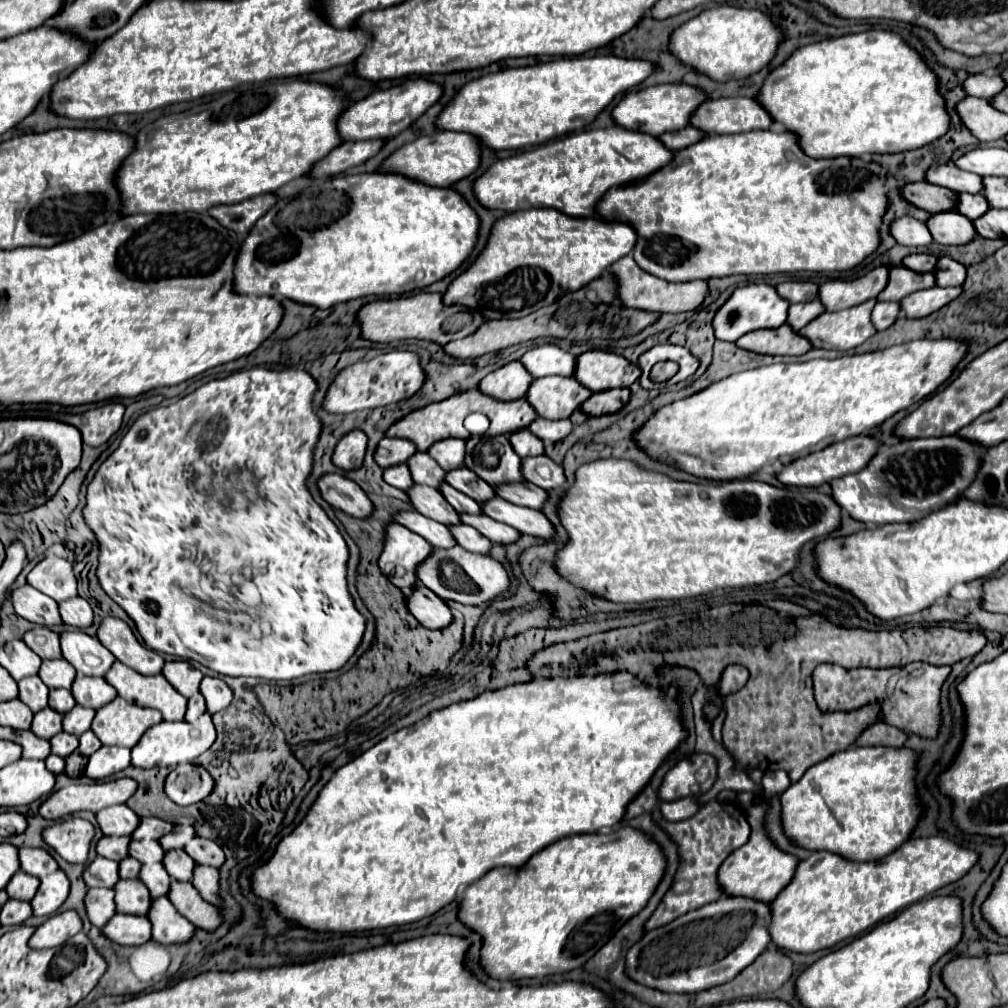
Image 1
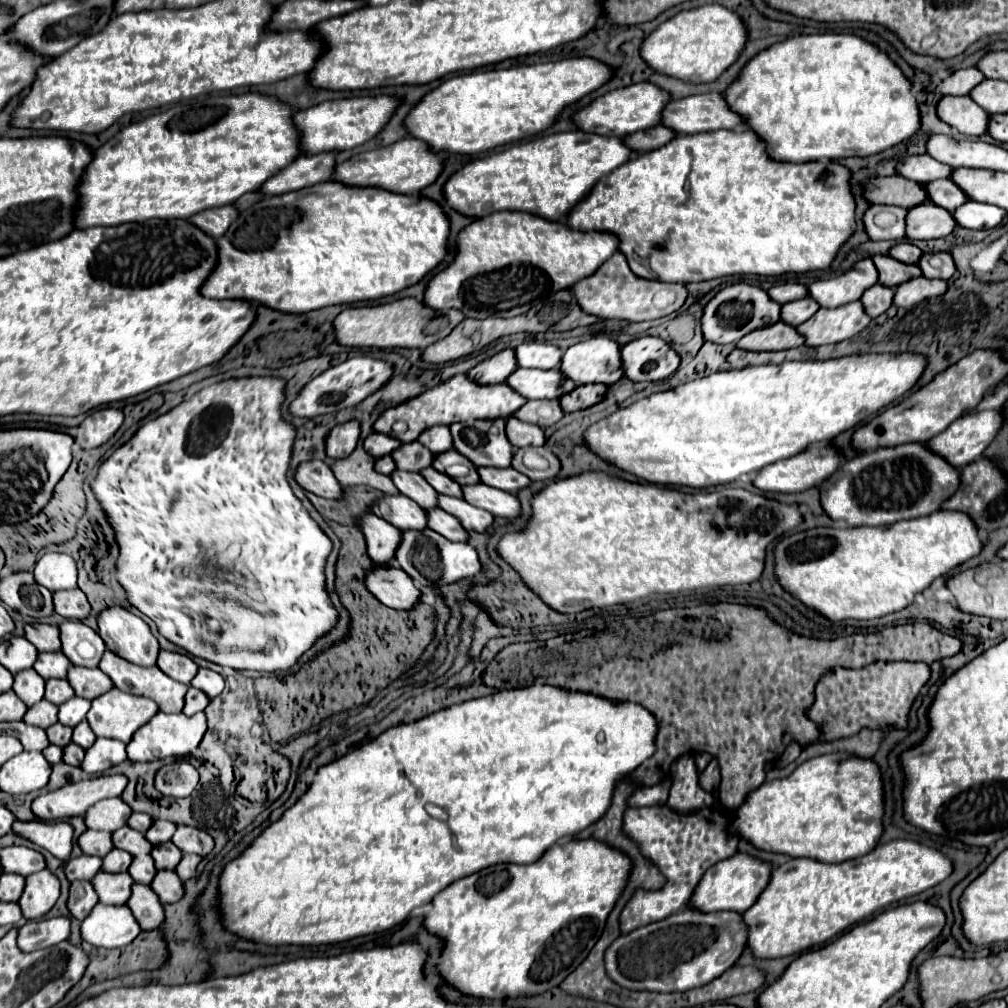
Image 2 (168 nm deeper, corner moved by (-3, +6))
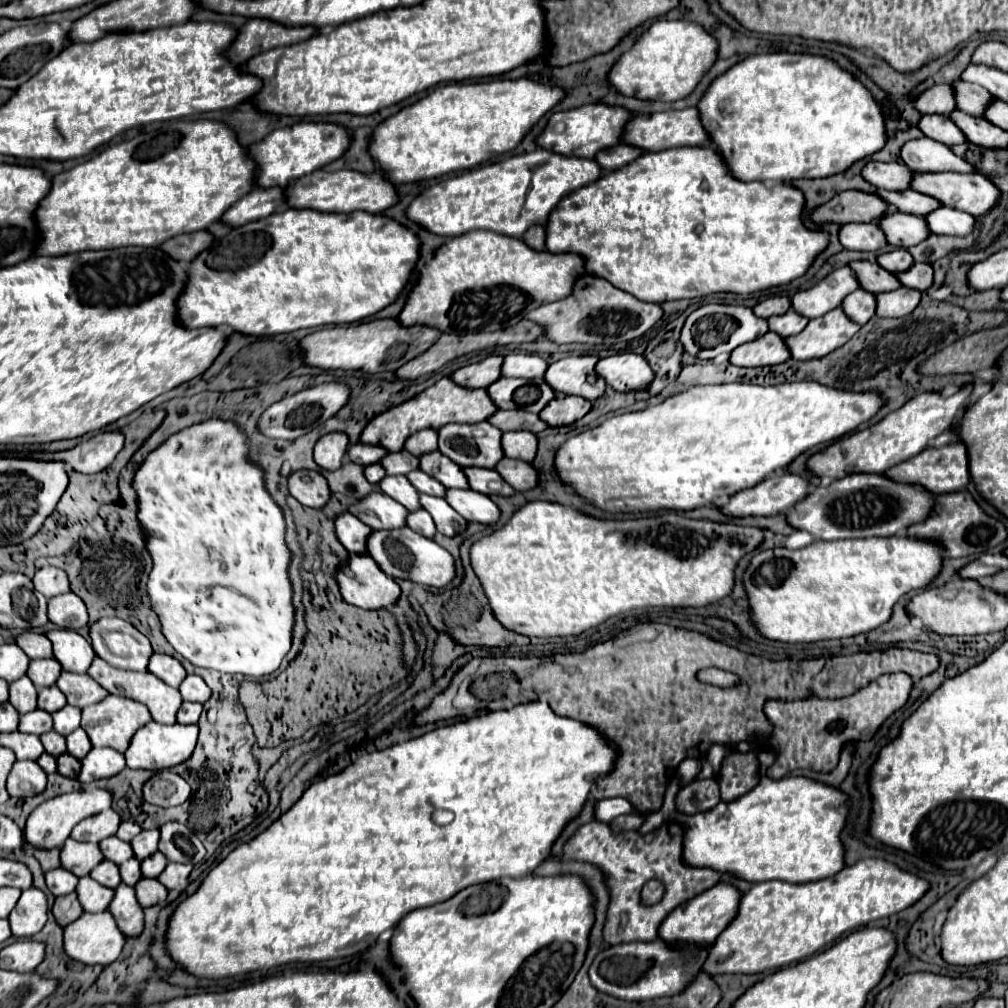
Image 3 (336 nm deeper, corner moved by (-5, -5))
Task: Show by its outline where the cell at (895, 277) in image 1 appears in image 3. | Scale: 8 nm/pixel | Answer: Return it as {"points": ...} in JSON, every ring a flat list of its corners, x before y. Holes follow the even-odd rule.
{"points":[[851,261,849,267,857,275,857,281,861,283,861,289,865,289,865,291,869,291,873,295,883,293,883,291,893,291,893,289,901,287,901,283,895,279,895,275,891,275,889,271,885,271,877,263]]}

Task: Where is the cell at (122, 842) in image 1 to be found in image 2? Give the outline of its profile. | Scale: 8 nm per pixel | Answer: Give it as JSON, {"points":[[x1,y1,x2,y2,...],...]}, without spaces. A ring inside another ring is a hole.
{"points":[[87,830,85,834,81,834,79,846,81,846,83,854,101,856,101,858,105,858,113,850,111,834,109,832,97,832,97,830]]}

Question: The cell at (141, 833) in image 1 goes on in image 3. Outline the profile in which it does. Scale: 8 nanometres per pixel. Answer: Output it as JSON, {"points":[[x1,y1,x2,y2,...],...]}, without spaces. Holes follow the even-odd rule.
{"points":[[121,821,121,827,117,829,115,835,119,839,123,839,123,841,131,841,139,831,141,831,141,827,137,823,133,823,133,821]]}

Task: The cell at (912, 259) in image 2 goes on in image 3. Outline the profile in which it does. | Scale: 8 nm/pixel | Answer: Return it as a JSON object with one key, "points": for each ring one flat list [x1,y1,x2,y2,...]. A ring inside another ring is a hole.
{"points":[[895,249,895,251,879,255,877,263,883,269,887,269,889,273,901,273,901,271,907,271,913,265,913,257,907,249]]}

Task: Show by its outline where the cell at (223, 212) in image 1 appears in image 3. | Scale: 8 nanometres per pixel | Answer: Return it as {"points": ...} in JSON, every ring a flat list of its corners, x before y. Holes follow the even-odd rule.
{"points":[[195,231,193,235,179,235,161,245,161,251,165,251,171,259,181,259,181,263,191,263,195,255,205,251,211,245,213,237,207,231]]}

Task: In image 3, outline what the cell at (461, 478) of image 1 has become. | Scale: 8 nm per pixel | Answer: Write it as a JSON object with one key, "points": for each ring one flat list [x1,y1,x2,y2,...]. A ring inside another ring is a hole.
{"points":[[431,451,429,455,421,455,419,469,425,471,427,475,435,477,447,489,449,487,459,487,459,489,469,487,465,475,463,475,463,469,457,467,457,463,453,463,451,459,445,459,445,455,441,455,441,451]]}

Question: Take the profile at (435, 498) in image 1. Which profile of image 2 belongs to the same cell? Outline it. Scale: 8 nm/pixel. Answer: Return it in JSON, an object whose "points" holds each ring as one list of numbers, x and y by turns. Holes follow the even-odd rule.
{"points":[[395,470,391,474,391,480,395,482,395,486,399,488,401,494,409,496,411,500,415,500,423,510,425,508,437,508,435,500,437,500,437,492,435,488,431,488,431,484,417,472,403,472,403,470]]}

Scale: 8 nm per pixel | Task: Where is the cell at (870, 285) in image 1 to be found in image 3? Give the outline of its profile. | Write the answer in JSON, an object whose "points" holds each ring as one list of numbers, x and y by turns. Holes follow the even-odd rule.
{"points":[[839,267,833,273,829,273,821,283,795,293,791,297,793,309,807,319,821,317,827,311,839,307,845,295,849,295,855,289,859,289,859,283,853,271,849,267]]}

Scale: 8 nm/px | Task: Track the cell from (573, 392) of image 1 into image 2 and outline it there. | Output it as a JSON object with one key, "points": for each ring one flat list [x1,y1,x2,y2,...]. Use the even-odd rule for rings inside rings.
{"points":[[517,368,507,380,515,392,521,396,527,396,529,400,559,400,567,392,575,390,577,384,563,376,559,368,553,370,527,370,527,368]]}

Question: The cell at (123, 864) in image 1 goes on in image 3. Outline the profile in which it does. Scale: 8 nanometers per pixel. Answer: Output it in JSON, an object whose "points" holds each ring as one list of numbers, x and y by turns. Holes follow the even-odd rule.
{"points":[[101,861,91,873,89,873,91,879,95,879,97,883,101,883,103,887,117,887,121,883,121,877,119,877,119,867,113,863,113,861]]}

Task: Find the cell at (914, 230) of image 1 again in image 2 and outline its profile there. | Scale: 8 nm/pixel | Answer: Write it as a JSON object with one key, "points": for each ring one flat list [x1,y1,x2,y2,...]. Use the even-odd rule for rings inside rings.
{"points":[[871,206,863,218,871,240,905,240,907,208,899,206]]}

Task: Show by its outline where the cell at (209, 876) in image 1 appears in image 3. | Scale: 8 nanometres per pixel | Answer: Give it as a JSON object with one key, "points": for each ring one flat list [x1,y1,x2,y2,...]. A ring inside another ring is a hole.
{"points":[[169,863,165,871,157,877,159,883,163,883,167,889,175,889,181,883,187,881,189,873,193,871,193,865,183,865,183,863]]}

